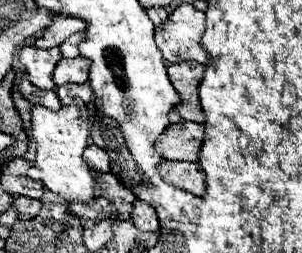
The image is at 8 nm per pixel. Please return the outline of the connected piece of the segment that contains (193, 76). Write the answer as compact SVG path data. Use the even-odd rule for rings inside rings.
M181 61L179 65L167 65L169 81L181 97L181 105L175 109L185 121L205 123L205 115L199 103L199 83L206 67L193 61Z

